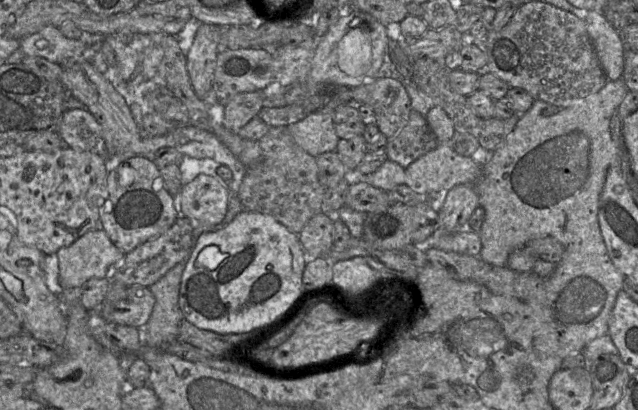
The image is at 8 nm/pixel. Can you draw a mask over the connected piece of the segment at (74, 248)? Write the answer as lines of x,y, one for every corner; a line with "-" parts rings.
95,229
86,233
69,247
60,248
56,255
59,267
59,282
63,290
80,289
93,278
107,278
125,256
111,242
103,229

